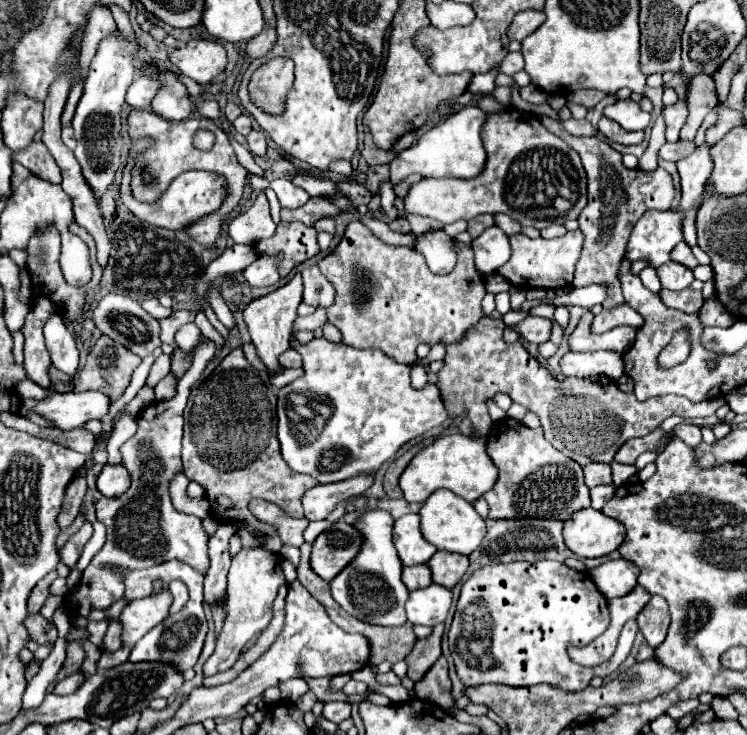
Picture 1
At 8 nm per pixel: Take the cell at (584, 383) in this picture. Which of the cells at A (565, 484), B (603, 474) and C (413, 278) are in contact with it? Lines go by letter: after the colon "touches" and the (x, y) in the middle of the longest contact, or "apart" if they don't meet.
A: touches (558, 450)
B: touches (597, 462)
C: touches (465, 331)

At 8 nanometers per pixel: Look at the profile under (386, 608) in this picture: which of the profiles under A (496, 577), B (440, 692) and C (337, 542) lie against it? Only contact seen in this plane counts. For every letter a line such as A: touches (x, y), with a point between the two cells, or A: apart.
A: apart
B: apart
C: touches (356, 554)

